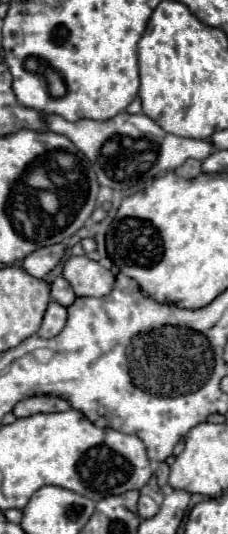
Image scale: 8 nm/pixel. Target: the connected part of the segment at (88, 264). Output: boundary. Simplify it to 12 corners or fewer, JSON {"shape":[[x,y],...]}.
{"shape":[[86,255],[70,257],[64,279],[78,297],[104,297],[114,275]]}

